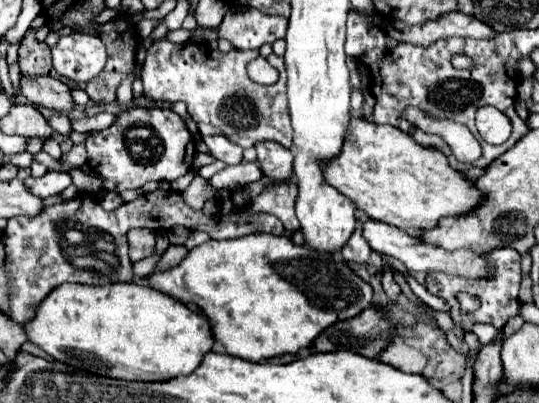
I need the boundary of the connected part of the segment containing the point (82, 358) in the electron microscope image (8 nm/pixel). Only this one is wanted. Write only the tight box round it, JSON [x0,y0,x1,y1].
[23,283,213,381]

